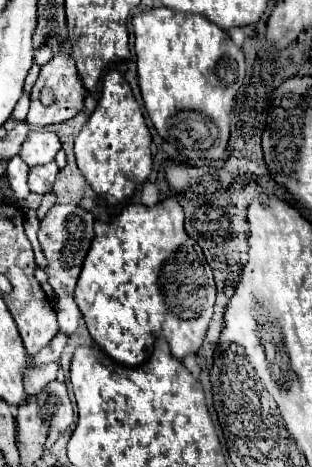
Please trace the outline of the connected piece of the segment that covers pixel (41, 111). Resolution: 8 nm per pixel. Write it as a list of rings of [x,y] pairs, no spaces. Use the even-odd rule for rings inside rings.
[[[63,42],[63,46],[57,50],[57,54],[51,58],[51,62],[41,66],[41,74],[39,74],[39,78],[37,78],[37,82],[31,90],[31,108],[29,108],[29,114],[27,114],[27,124],[31,128],[43,128],[47,124],[57,124],[57,122],[65,122],[65,120],[73,118],[79,110],[83,110],[85,94],[87,94],[87,90],[79,82],[77,68],[75,68],[75,62],[73,62],[73,56],[71,56],[71,46],[69,46],[69,42]],[[43,88],[53,90],[53,94],[55,94],[55,100],[49,106],[43,106],[41,100],[39,100],[39,94],[41,94]]]

